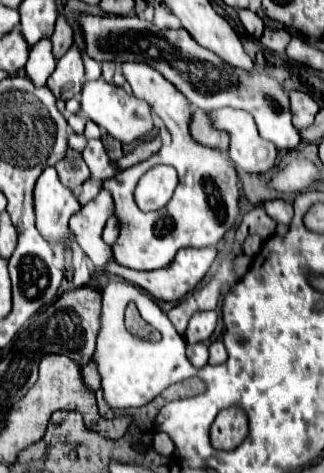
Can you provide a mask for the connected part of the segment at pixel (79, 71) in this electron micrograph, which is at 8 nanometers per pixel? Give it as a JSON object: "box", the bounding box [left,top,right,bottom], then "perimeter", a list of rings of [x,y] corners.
{"box":[47,45,85,101],"perimeter":[[[73,45],[69,49],[69,53],[65,53],[57,61],[55,71],[47,79],[47,87],[51,89],[51,93],[57,99],[69,101],[69,99],[73,99],[81,93],[83,75],[85,75],[85,69],[83,69],[83,63],[81,63],[81,51],[79,51],[77,45]]]}

